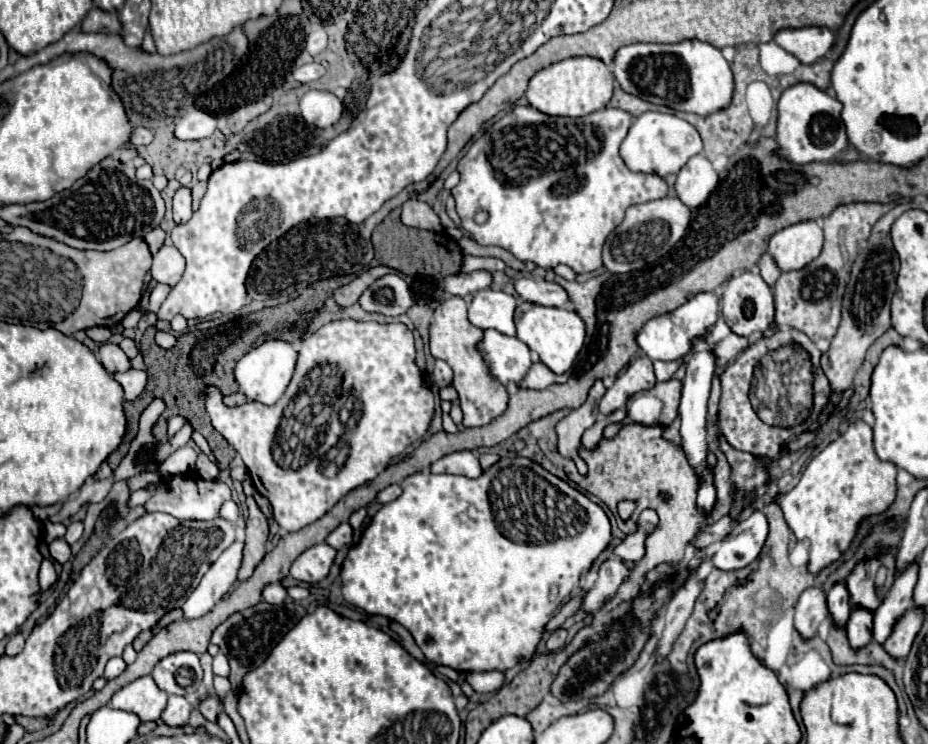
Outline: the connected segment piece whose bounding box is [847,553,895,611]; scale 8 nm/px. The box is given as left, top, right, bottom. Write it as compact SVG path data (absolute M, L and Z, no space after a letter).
M885 553L883 559L871 559L855 567L855 571L847 579L851 607L869 607L869 611L875 611L881 605L881 599L875 595L875 575L883 565L887 565L885 587L891 587L895 579L895 557L893 555Z

